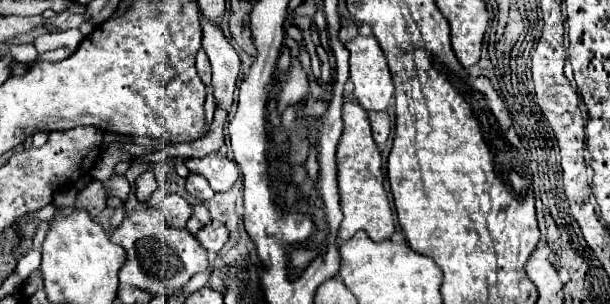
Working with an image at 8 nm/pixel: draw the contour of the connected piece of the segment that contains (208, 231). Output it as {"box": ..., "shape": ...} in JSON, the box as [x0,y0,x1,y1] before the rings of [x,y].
{"box":[195,224,229,252],"shape":[[[207,224],[205,228],[201,228],[201,230],[195,234],[197,242],[199,242],[207,252],[219,252],[219,250],[225,246],[227,236],[229,236],[229,232],[227,232],[225,226],[213,226],[213,224]]]}

